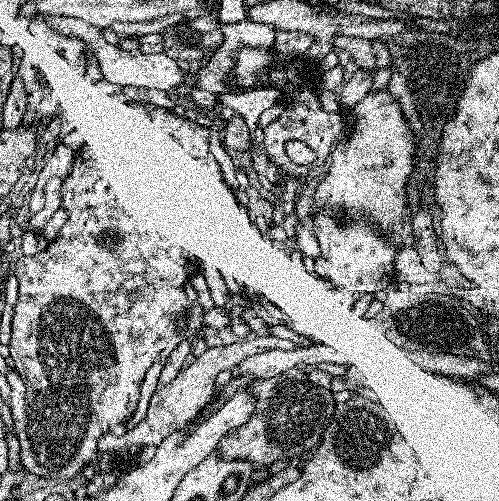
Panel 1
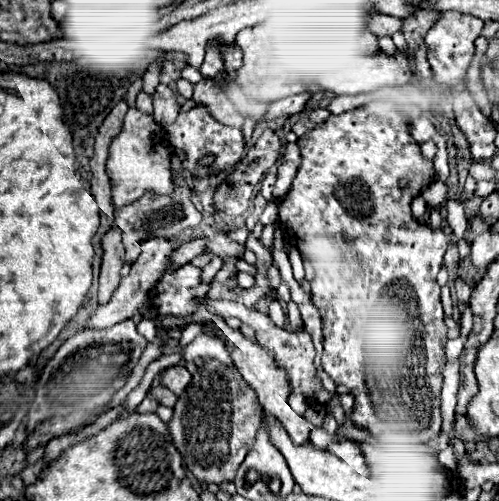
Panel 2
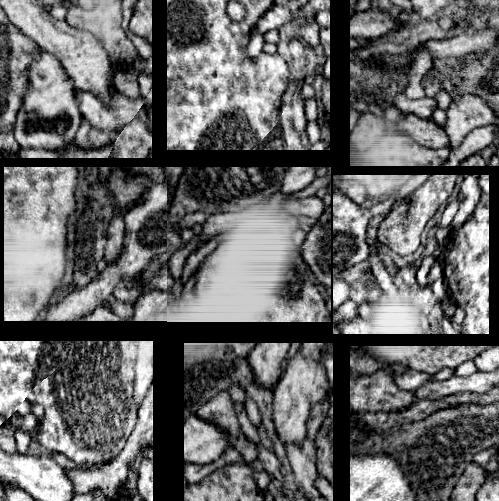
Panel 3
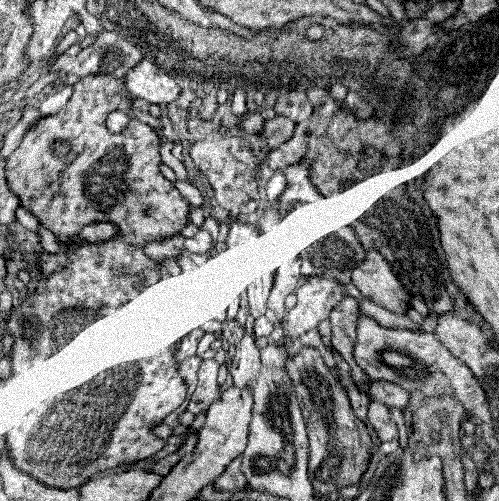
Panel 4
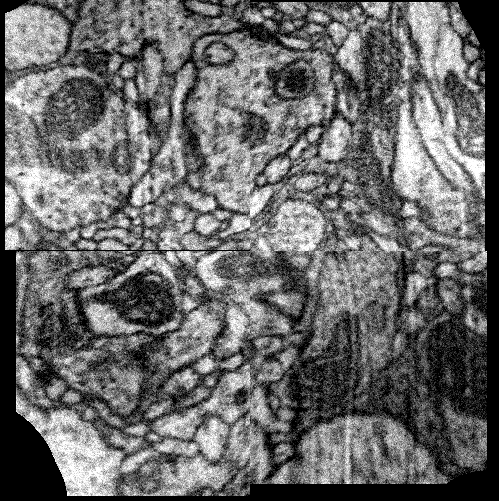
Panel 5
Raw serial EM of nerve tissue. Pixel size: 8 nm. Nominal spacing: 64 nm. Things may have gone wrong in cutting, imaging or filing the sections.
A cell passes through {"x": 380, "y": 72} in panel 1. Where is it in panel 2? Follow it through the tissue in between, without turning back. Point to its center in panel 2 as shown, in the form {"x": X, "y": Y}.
{"x": 144, "y": 102}

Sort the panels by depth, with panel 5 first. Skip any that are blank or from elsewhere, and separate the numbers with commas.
5, 4, 3, 2, 1

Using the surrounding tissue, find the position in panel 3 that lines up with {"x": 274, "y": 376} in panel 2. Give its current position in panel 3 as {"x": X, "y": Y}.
{"x": 81, "y": 52}

